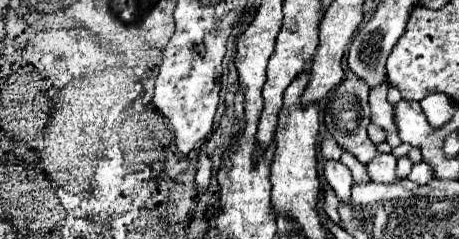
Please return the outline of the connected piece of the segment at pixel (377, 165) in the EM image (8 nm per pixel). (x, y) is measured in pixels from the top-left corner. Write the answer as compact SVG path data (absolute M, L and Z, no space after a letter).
M377 153L369 163L367 163L367 173L371 177L371 181L379 181L379 183L395 183L395 163L397 159L389 153Z

